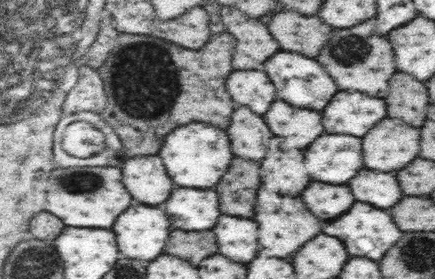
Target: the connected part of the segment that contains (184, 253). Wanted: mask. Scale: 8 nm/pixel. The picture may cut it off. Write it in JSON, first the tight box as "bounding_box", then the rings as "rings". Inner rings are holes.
{"bounding_box":[166,231,218,263],"rings":[[[172,231],[170,241],[166,245],[166,253],[178,255],[190,263],[200,263],[202,259],[218,253],[218,245],[212,231],[206,231],[206,233]]]}

